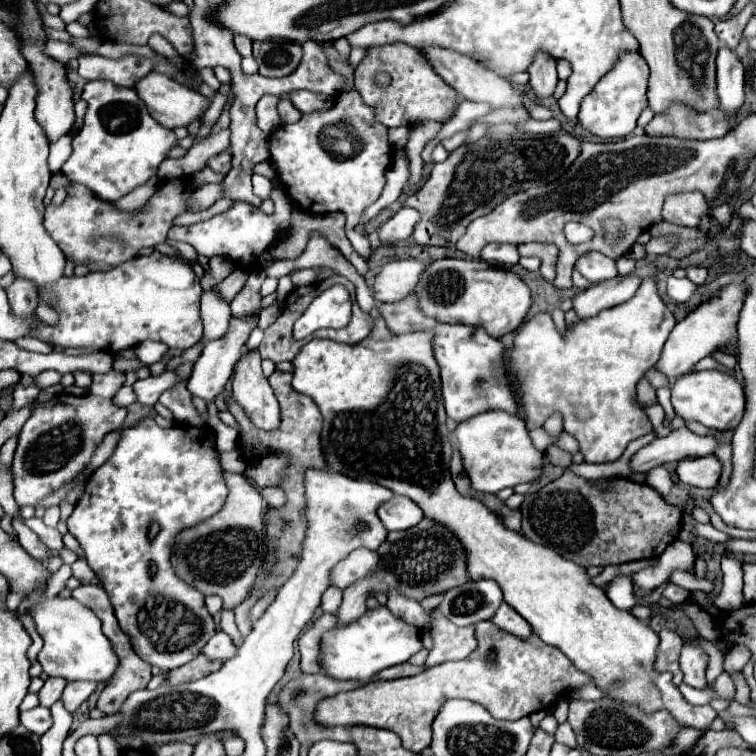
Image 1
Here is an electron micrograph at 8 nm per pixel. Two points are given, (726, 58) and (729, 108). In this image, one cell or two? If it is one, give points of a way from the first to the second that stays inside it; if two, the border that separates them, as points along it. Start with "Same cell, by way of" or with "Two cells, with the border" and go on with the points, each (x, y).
Same cell, by way of (727, 95)

